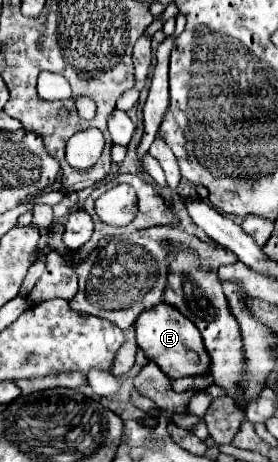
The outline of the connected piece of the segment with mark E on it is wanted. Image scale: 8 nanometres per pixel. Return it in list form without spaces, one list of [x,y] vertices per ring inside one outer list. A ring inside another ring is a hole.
[[[160,303],[136,319],[136,341],[146,359],[154,361],[170,379],[210,373],[210,355],[206,355],[206,347],[202,347],[198,327],[168,303]]]

